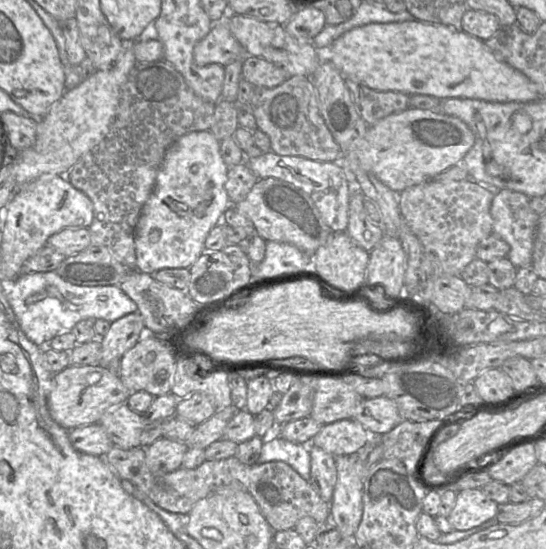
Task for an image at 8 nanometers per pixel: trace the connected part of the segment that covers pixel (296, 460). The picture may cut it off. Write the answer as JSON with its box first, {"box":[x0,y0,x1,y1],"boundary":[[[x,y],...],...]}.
{"box":[257,433,310,480],"boundary":[[[272,433],[268,438],[263,438],[261,454],[257,463],[282,461],[291,466],[304,480],[310,479],[310,454],[309,446],[297,444],[281,438]]]}

